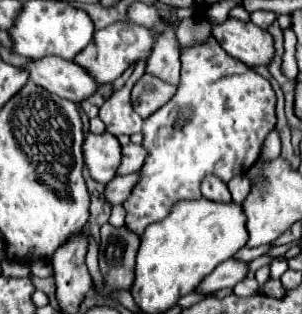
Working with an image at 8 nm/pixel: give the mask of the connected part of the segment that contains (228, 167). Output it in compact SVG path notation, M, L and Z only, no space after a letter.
M210 35L204 43L184 47L180 59L182 77L176 95L144 121L142 145L148 149L148 157L140 169L138 185L124 203L126 225L130 225L130 229L134 229L134 233L138 235L142 235L148 225L170 215L174 203L200 199L200 183L206 175L216 175L224 183L228 183L236 175L246 175L260 159L262 143L276 125L276 95L272 85L252 67L244 65L242 61L232 61L232 57L218 47L214 35Z

